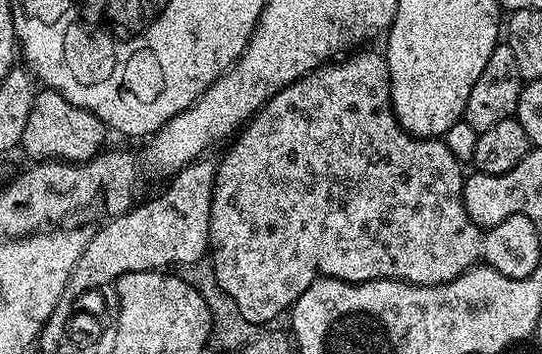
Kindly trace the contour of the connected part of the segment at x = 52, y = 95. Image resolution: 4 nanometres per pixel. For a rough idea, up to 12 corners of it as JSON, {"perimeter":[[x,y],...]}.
{"perimeter":[[38,88],[20,148],[34,162],[89,161],[105,124]]}

